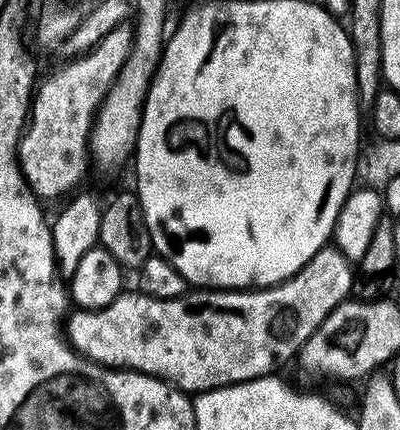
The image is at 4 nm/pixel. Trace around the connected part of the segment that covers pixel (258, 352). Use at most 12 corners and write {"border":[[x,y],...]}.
{"border":[[320,248],[290,280],[70,311],[86,360],[186,394],[276,373],[353,291]]}

